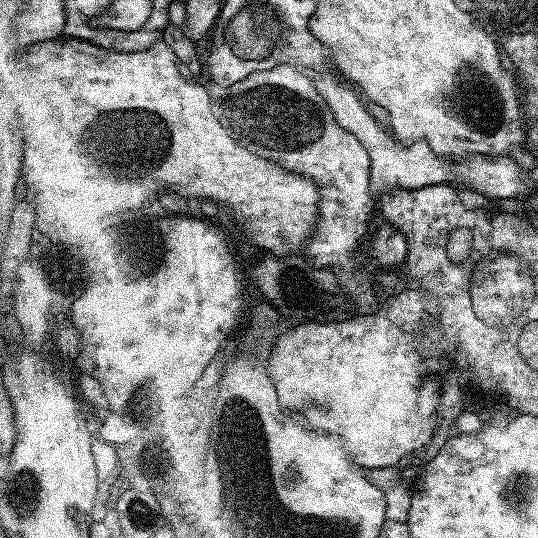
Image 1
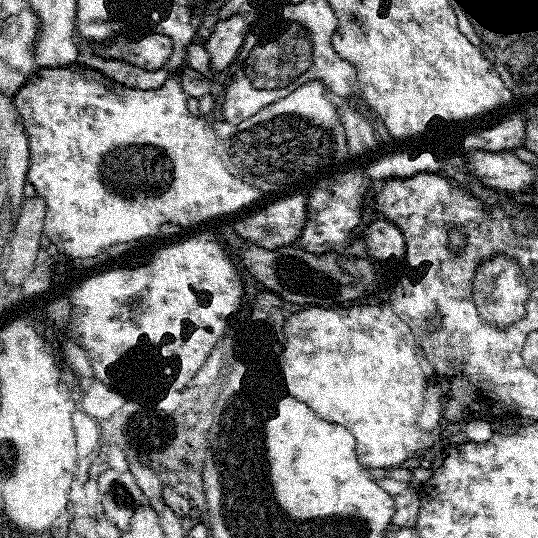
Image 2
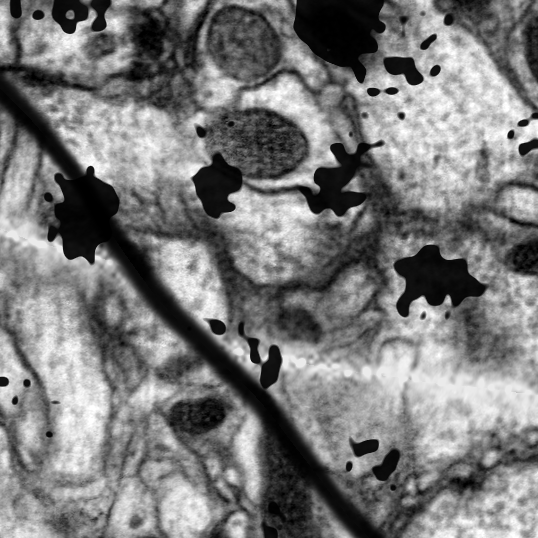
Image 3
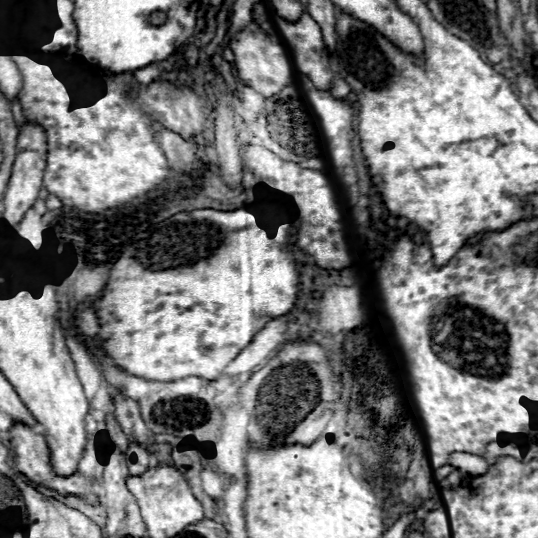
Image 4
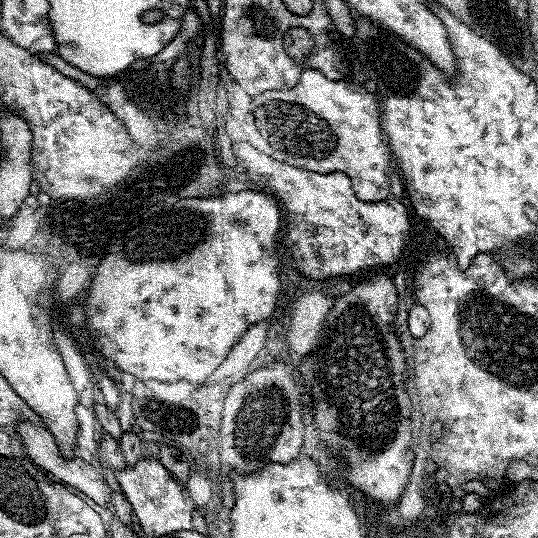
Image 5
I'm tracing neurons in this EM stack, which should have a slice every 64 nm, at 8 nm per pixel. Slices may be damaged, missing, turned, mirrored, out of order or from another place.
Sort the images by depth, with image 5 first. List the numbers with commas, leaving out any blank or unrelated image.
5, 4, 3, 2, 1

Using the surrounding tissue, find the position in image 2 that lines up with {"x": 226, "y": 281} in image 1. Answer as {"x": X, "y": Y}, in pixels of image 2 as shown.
{"x": 215, "y": 270}

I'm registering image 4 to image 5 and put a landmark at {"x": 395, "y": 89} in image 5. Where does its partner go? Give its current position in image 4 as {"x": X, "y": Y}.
{"x": 374, "y": 93}

